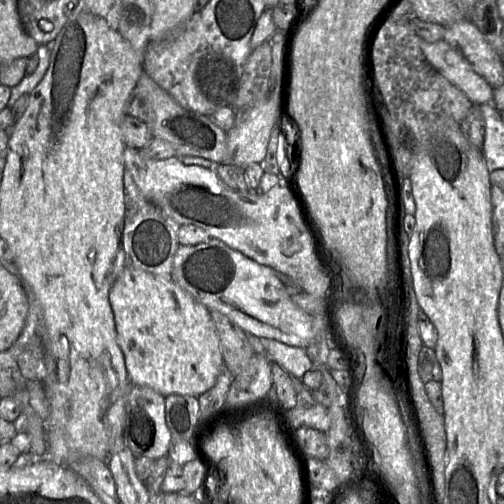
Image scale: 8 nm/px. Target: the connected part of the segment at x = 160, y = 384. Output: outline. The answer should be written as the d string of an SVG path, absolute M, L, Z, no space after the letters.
M127 265L112 285L109 292L109 301L115 320L117 343L123 352L125 367L132 384L151 388L164 397L170 394L198 397L215 385L217 377L224 367L224 360L220 347L220 340L210 315L210 310L175 283L171 279L171 275L170 277L158 276L145 270Z

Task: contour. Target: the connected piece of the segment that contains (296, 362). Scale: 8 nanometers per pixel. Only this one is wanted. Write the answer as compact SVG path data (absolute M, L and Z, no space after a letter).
M261 339L266 347L268 359L280 365L292 377L301 379L305 372L314 368L305 348L289 346L275 339Z

